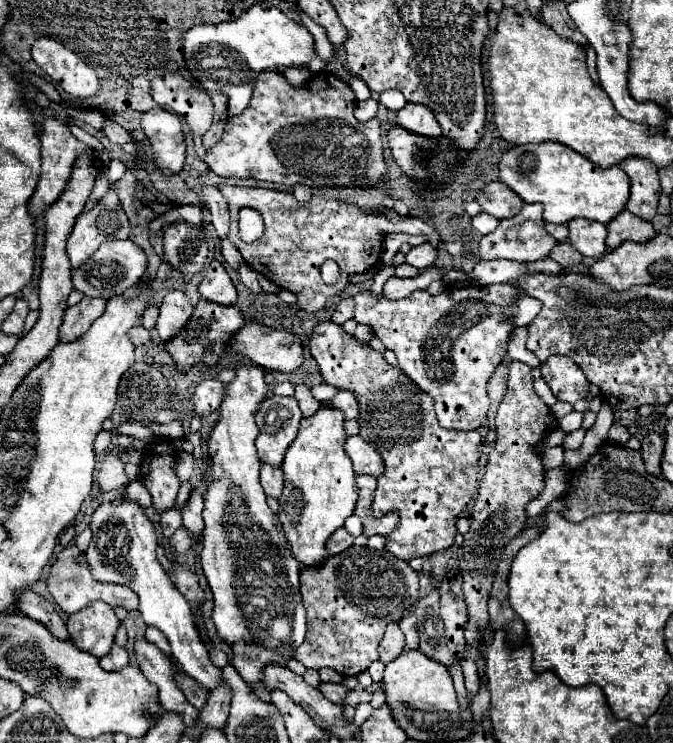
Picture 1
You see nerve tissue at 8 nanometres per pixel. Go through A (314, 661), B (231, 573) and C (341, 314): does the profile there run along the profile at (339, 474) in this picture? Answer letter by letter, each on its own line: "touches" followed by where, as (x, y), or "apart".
A: touches (316, 567)
B: touches (287, 542)
C: apart

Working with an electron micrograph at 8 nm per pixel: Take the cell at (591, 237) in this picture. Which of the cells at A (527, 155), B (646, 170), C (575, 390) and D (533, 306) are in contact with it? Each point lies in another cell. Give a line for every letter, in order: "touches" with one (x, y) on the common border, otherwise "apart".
A: touches (587, 218)
B: apart
C: apart
D: apart

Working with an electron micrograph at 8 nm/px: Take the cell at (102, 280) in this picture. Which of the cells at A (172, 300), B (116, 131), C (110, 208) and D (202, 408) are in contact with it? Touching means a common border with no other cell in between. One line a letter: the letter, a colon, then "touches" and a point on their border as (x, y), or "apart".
A: apart
B: apart
C: touches (98, 248)
D: apart

